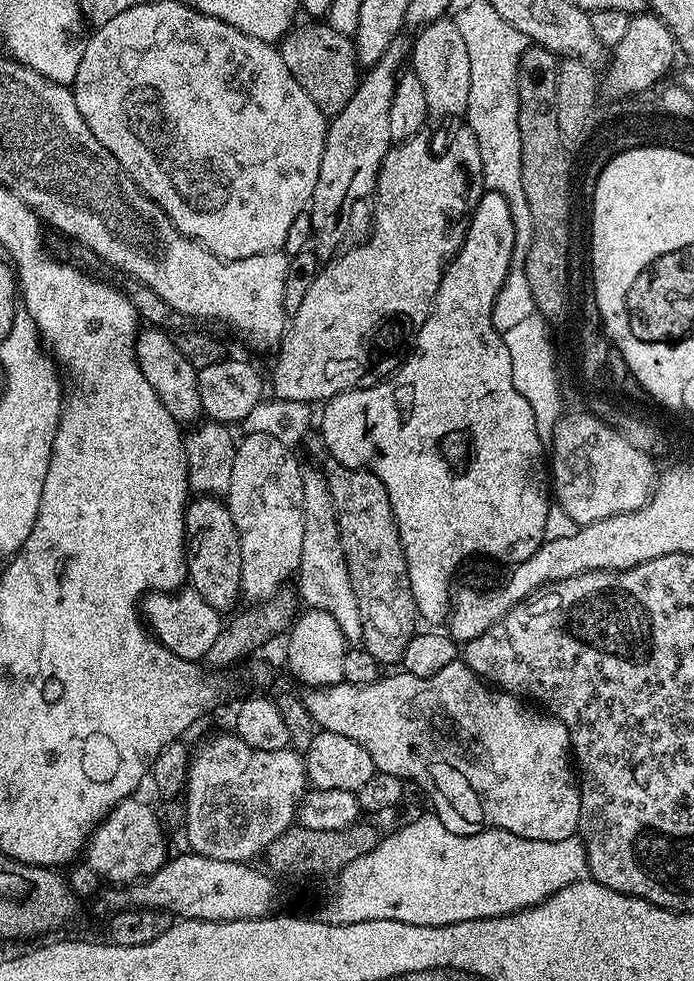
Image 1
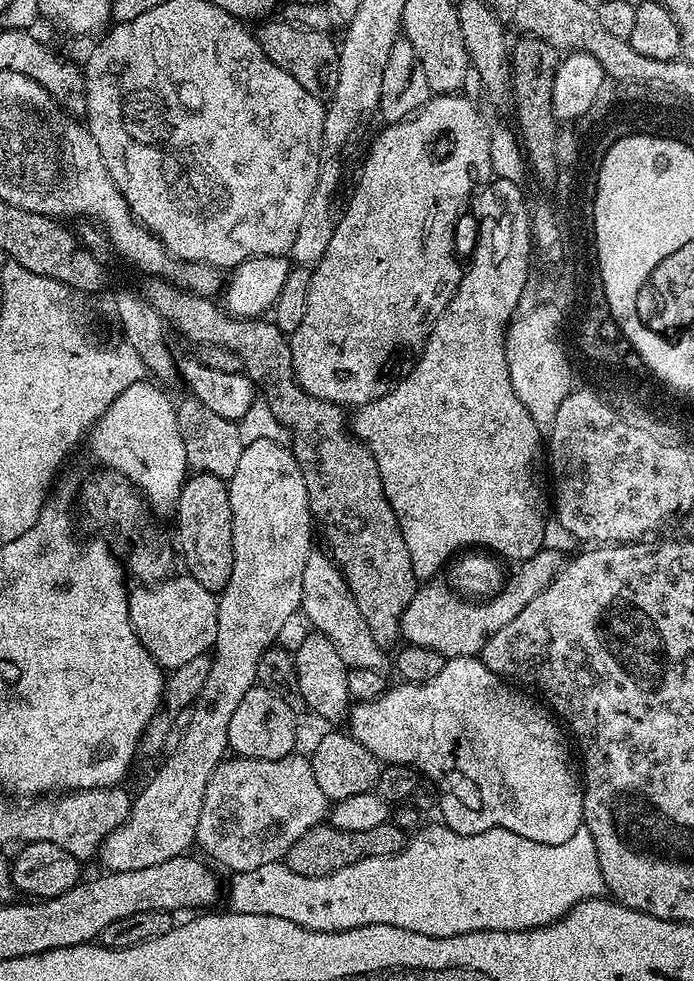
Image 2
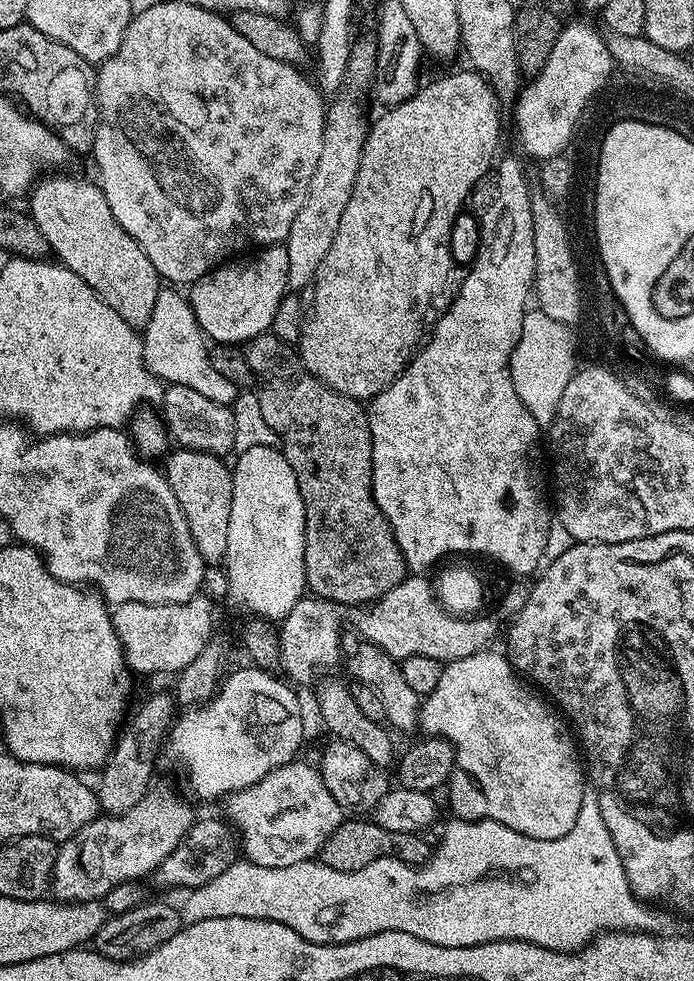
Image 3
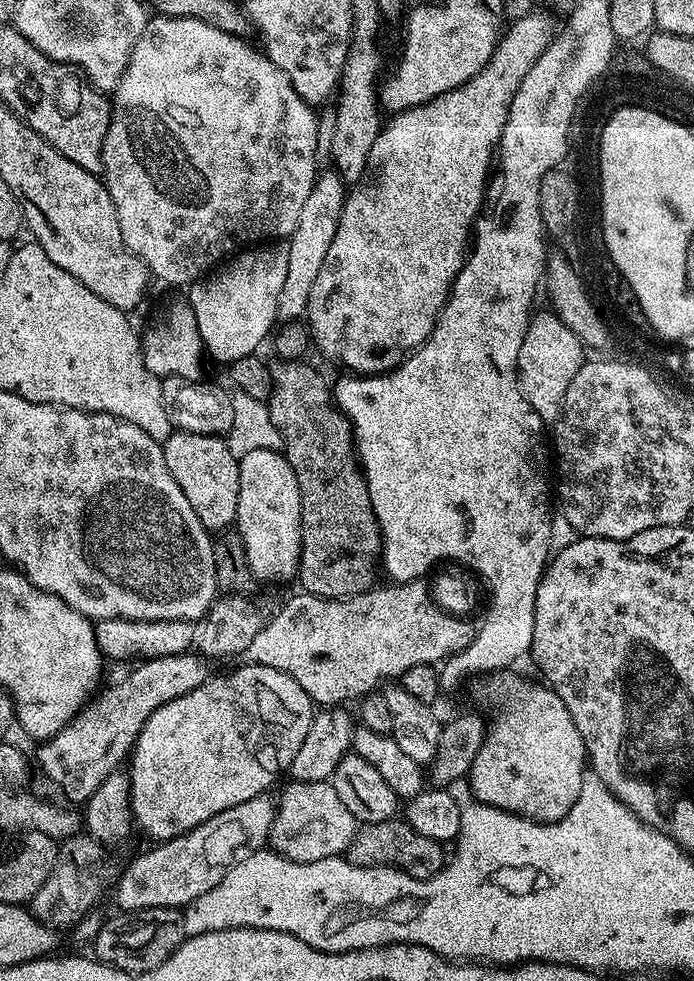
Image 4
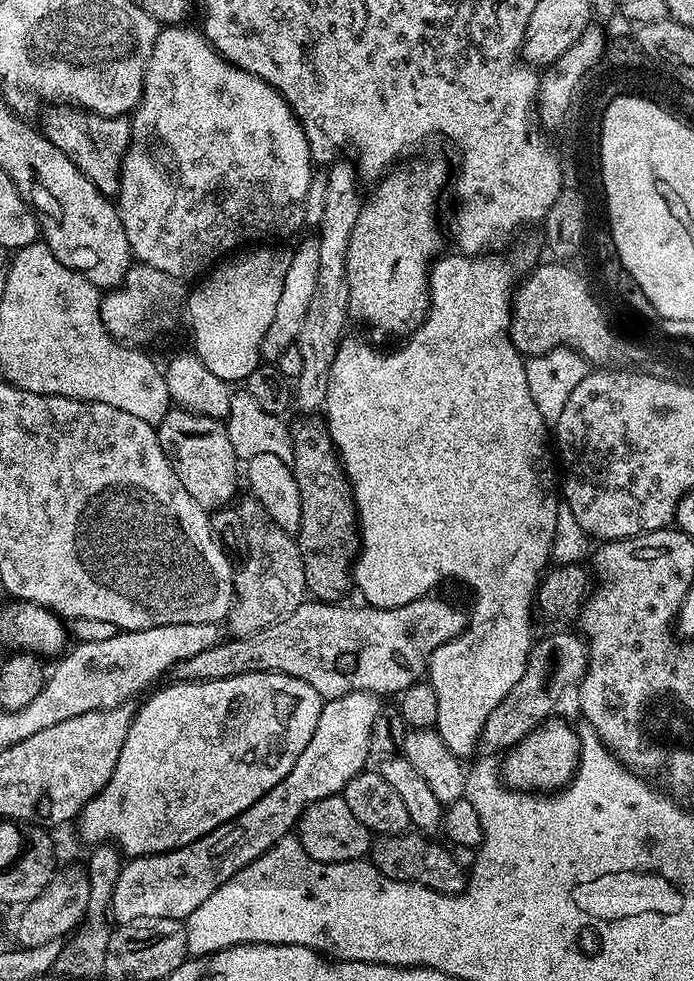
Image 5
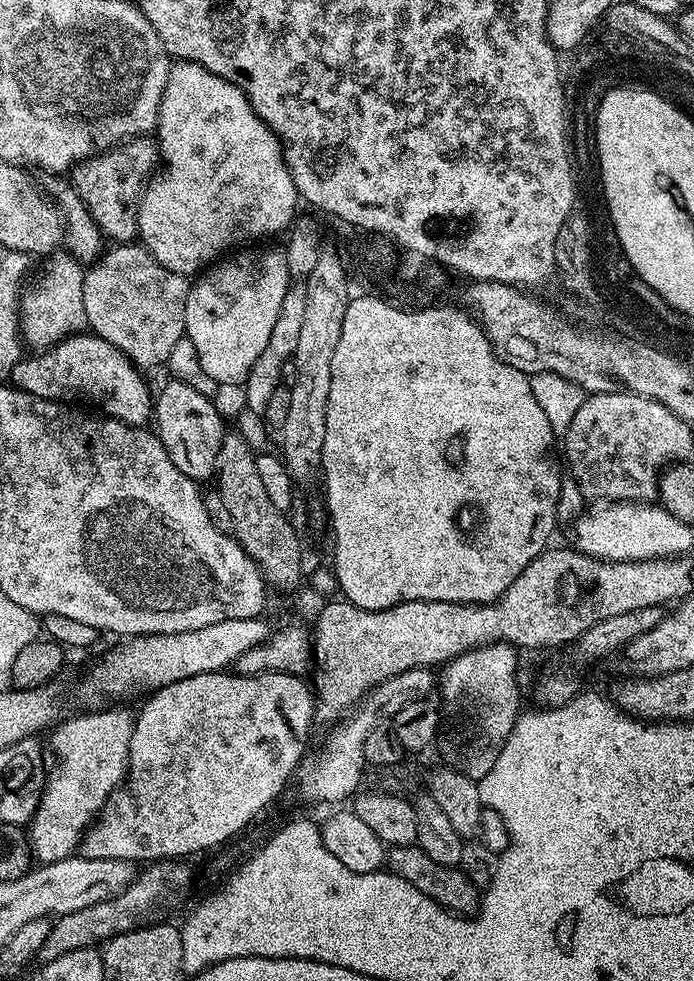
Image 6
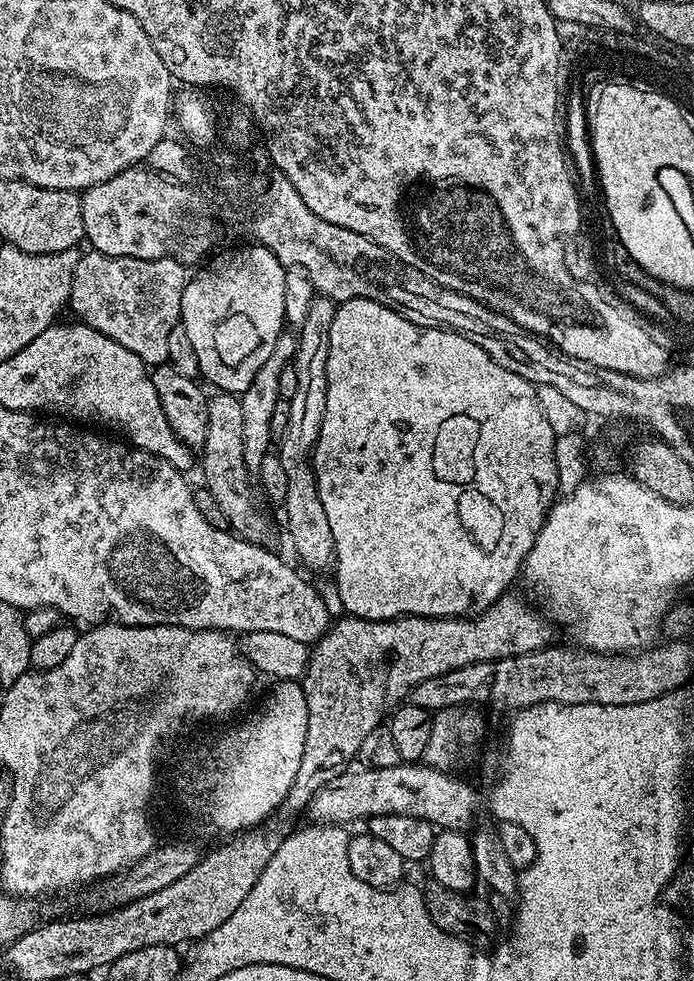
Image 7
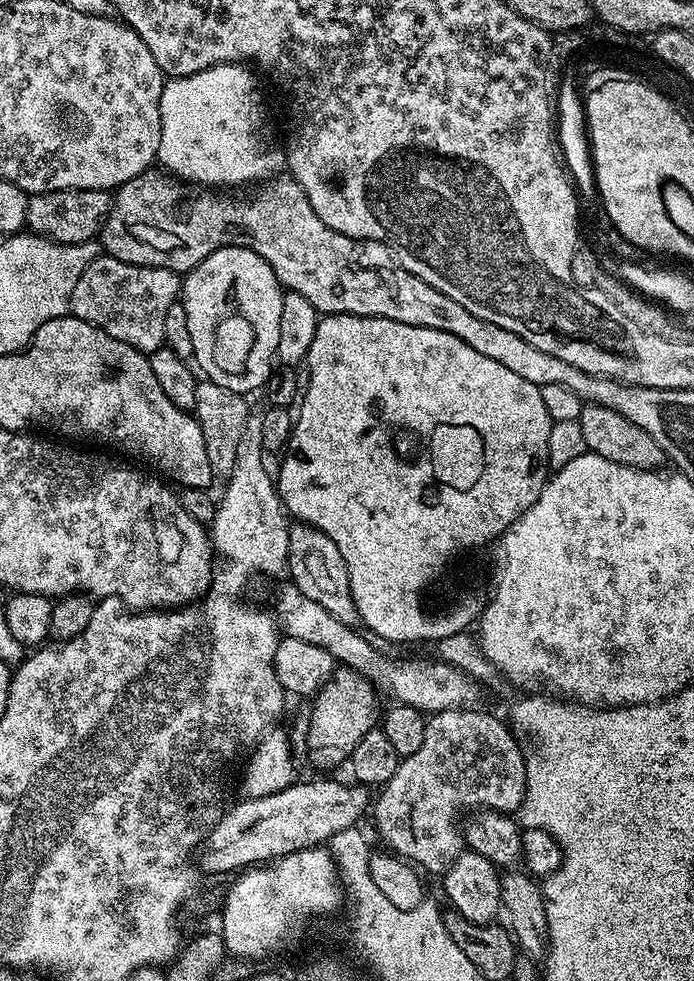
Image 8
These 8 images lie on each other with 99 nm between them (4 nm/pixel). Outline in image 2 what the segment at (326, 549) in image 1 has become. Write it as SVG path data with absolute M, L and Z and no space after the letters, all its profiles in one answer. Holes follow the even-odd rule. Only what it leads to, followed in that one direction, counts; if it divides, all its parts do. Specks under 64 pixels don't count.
M313 550L306 558L306 570L302 573L300 612L312 623L311 627L315 631L334 642L334 650L342 654L342 662L349 668L384 672L387 664L389 667L389 653L378 646L378 642L374 642L374 634L370 634L370 626L366 626L366 618L362 618L362 610L358 610L358 602L354 602L350 586L327 551Z

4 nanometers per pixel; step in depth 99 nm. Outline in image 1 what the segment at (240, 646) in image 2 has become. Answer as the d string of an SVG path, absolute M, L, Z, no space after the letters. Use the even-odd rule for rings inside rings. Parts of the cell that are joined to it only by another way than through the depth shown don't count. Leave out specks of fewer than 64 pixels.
M250 433L237 443L234 471L230 473L230 490L226 503L240 535L242 554L242 582L240 591L249 605L255 606L271 600L295 577L302 554L302 467L291 447L278 442L268 434Z

